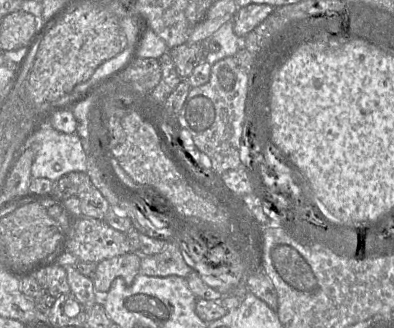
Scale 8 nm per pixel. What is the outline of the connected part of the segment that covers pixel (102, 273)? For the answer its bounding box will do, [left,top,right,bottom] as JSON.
[93,252,141,295]

